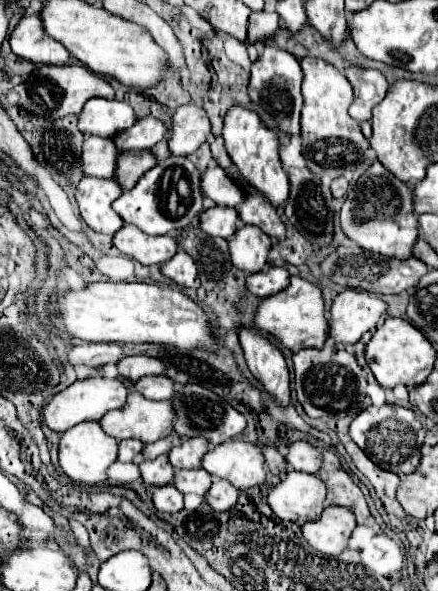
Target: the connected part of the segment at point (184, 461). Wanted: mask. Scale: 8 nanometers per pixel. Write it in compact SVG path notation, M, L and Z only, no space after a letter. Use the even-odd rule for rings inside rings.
M192 437L174 447L168 455L170 465L178 469L198 469L200 459L208 451L208 441L204 437Z

